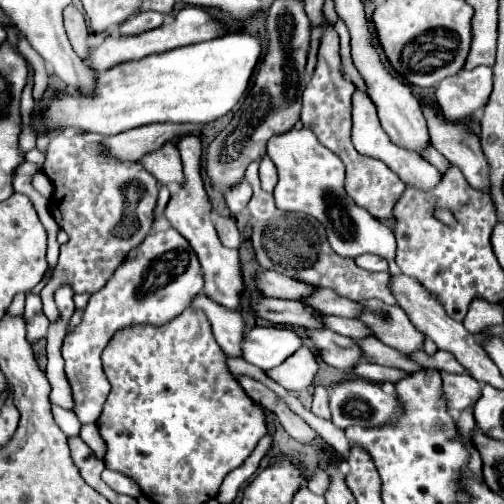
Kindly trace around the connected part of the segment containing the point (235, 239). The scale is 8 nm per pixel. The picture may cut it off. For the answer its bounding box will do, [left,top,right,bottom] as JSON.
[214,214,240,248]

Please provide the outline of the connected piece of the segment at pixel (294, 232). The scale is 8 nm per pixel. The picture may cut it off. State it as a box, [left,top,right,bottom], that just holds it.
[244,162,398,304]

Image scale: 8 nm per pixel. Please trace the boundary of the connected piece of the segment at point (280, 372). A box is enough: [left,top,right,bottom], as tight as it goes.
[266,346,318,392]

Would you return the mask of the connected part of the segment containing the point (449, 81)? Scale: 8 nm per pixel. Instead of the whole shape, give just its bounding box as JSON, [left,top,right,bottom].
[434,66,492,122]

